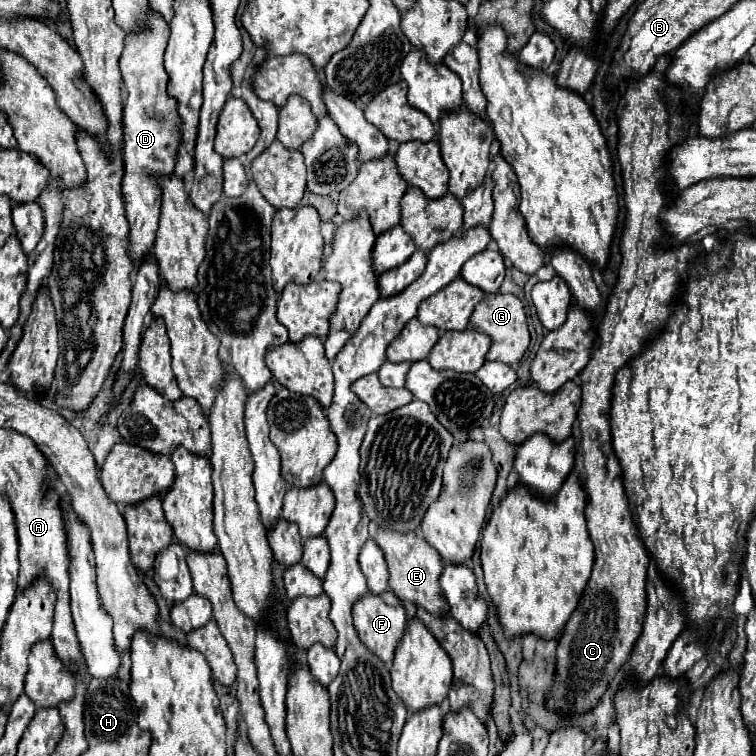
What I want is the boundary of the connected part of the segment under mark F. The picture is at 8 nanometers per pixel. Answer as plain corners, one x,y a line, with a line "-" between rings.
384,591
380,595
366,593
364,597
360,597
354,603
352,617
354,617
354,627
358,631
360,641
372,653
376,653
386,665
390,665
392,663
392,657
394,657
394,651
396,651
396,645
398,645
400,637
404,635
406,623
408,623
408,617
406,617
406,611
402,607
402,601
392,591

